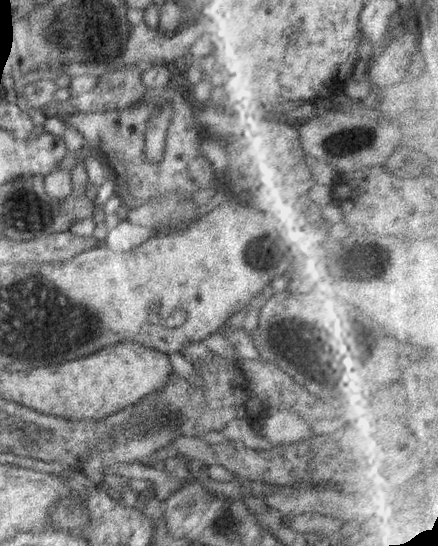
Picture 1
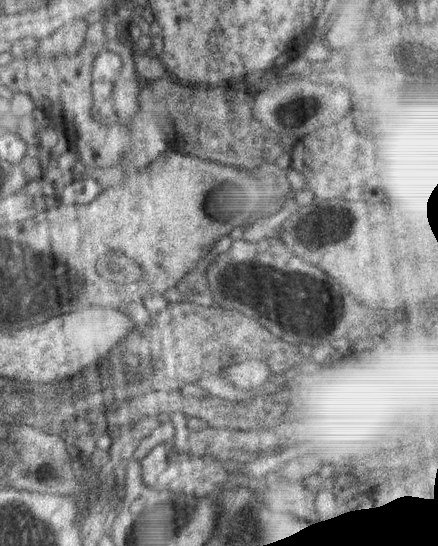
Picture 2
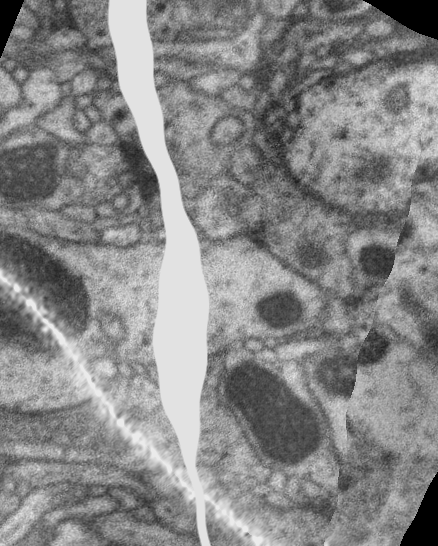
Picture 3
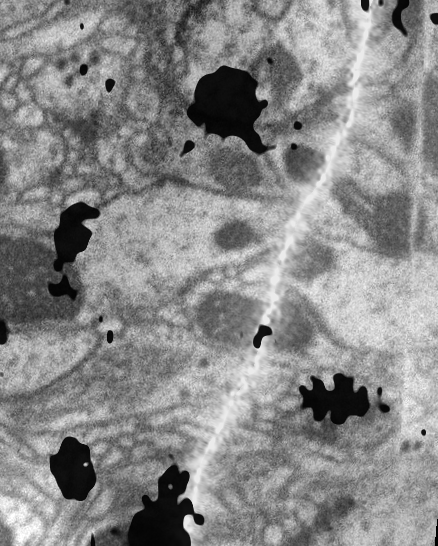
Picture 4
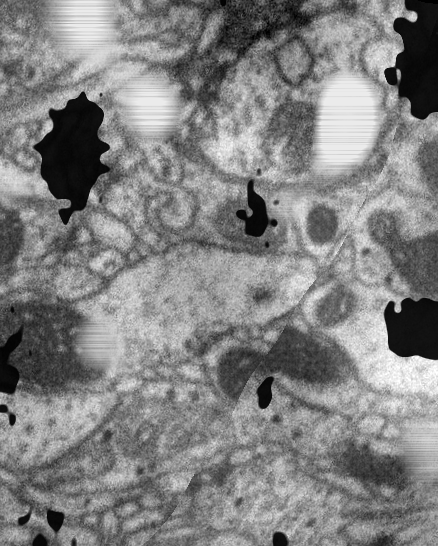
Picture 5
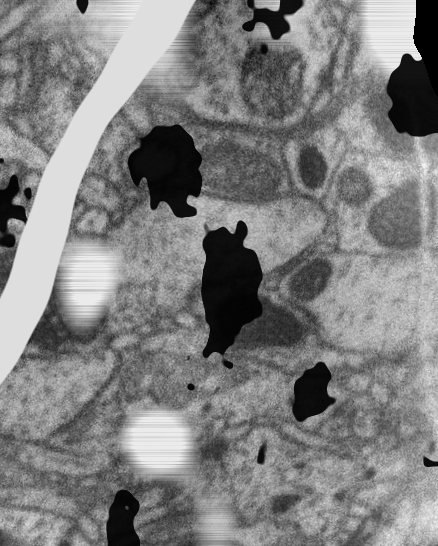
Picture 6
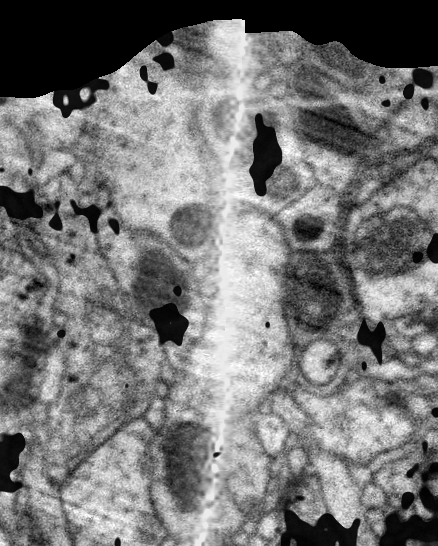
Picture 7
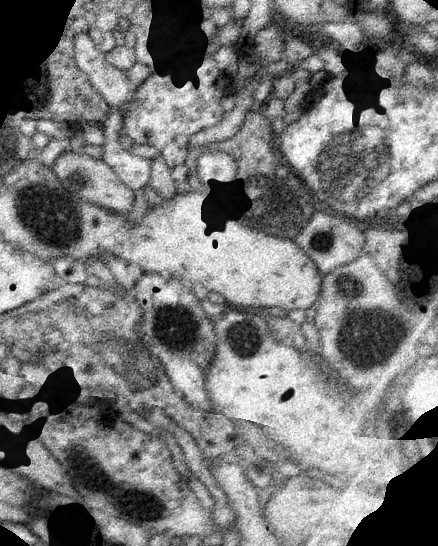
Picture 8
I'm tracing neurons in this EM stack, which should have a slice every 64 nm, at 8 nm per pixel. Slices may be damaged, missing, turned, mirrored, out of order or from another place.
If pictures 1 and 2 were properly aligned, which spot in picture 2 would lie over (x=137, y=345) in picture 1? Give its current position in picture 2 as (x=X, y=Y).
(x=103, y=301)

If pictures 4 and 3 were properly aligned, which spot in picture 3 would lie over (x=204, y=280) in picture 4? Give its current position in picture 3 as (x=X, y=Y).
(x=243, y=343)

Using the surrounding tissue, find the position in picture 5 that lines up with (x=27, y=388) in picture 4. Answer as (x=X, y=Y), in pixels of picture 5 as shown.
(x=54, y=450)

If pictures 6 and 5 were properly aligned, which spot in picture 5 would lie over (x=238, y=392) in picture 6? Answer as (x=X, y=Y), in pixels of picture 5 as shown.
(x=247, y=416)

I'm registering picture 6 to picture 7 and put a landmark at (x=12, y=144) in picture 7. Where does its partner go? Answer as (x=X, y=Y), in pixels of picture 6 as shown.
(x=404, y=446)

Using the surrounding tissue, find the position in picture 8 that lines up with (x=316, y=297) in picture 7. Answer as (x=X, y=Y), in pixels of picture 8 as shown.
(x=269, y=201)

